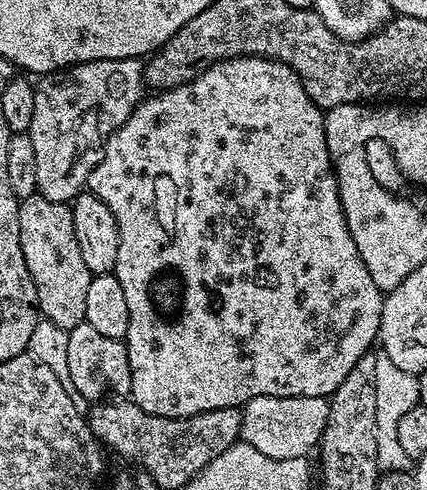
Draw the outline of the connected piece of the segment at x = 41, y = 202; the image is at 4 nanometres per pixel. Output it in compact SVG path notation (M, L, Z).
M36 192L19 200L18 222L20 247L36 287L39 314L60 328L70 330L76 327L86 320L88 283L92 275L88 263L84 263L84 255L80 255L80 243L76 243L71 206L52 203L52 199L44 199Z

